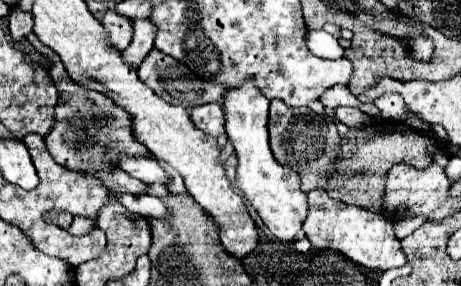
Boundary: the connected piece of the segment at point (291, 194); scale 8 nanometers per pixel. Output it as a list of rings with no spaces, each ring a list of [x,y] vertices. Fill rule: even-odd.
[[[245,78],[241,86],[227,88],[223,96],[223,110],[225,110],[227,136],[239,160],[235,186],[259,212],[259,216],[263,218],[265,226],[271,230],[273,236],[277,236],[285,244],[295,242],[295,236],[301,232],[301,224],[305,220],[309,204],[307,204],[307,194],[299,190],[299,176],[295,174],[295,170],[281,166],[271,154],[267,136],[269,100],[253,84],[253,78]]]

